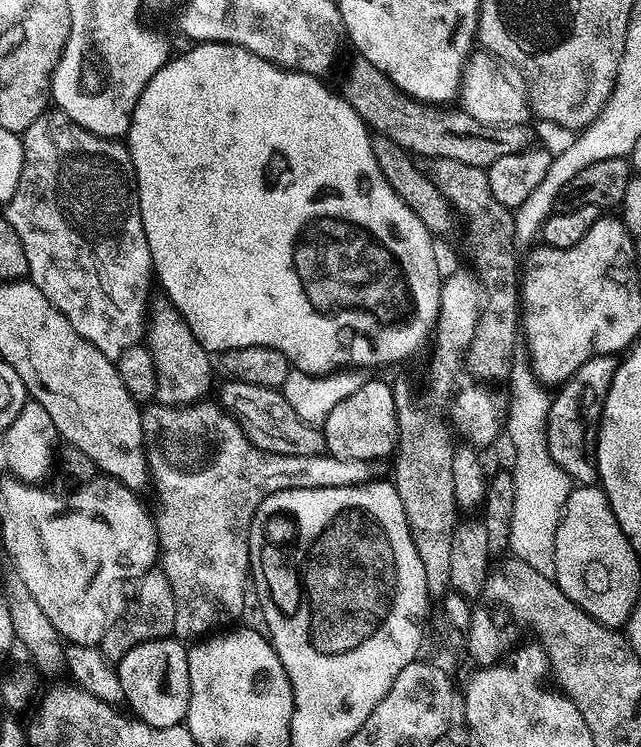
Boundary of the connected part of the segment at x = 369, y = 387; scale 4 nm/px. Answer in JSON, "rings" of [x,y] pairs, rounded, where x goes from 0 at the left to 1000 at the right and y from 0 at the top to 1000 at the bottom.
{"rings":[[[574,506],[552,527],[527,538],[509,560],[502,577],[510,609],[521,613],[559,613],[588,618],[598,610],[610,612],[618,604],[621,582],[610,513],[604,507],[599,510]]]}

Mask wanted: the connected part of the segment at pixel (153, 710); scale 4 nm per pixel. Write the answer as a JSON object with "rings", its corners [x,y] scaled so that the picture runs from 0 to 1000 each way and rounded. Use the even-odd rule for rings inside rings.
{"rings":[[[257,854],[222,859],[222,865],[209,865],[203,876],[197,876],[186,884],[179,890],[179,897],[189,910],[192,941],[201,942],[198,946],[211,963],[242,975],[289,968],[296,940],[296,897],[293,896],[293,867],[282,858],[273,854]]]}

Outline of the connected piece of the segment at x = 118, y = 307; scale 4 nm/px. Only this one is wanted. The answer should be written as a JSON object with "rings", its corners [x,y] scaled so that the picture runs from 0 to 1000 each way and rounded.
{"rings":[[[76,147],[62,154],[34,178],[34,186],[37,189],[37,221],[34,233],[28,238],[28,249],[9,274],[9,288],[16,303],[22,303],[28,319],[34,324],[34,335],[41,335],[44,369],[50,380],[59,383],[59,388],[66,388],[66,394],[72,394],[76,404],[103,424],[109,436],[115,436],[115,442],[122,442],[122,447],[128,447],[128,452],[134,452],[134,458],[140,458],[153,469],[159,469],[159,474],[165,474],[165,479],[181,485],[192,470],[217,462],[226,454],[228,440],[234,434],[234,412],[231,415],[228,408],[218,407],[218,348],[215,344],[206,343],[204,335],[200,333],[200,325],[217,328],[225,313],[206,209],[192,191],[159,187],[154,182],[140,181],[131,171],[125,171],[115,162],[108,161],[103,151],[92,147]]]}

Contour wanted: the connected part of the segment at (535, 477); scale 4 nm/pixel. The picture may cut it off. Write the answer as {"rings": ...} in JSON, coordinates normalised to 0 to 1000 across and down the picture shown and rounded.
{"rings":[[[807,458],[802,463],[799,491],[789,509],[793,514],[799,513],[796,550],[789,558],[789,586],[793,584],[799,593],[796,631],[802,643],[802,688],[793,732],[797,743],[833,758],[839,768],[864,772],[864,747],[858,743],[858,731],[864,726],[864,715],[871,710],[883,667],[892,660],[895,644],[858,613],[852,576],[861,537],[836,506],[822,459]]]}

